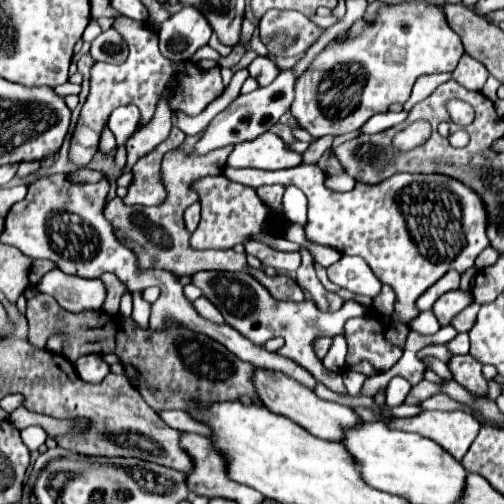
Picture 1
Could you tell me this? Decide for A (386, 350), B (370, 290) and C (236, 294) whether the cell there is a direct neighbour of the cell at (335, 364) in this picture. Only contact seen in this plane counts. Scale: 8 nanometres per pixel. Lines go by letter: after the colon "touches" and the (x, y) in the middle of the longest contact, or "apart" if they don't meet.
A: touches (347, 351)
B: apart
C: touches (328, 369)

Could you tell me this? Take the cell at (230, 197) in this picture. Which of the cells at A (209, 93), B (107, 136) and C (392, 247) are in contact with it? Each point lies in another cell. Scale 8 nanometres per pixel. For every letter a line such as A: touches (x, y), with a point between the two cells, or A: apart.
A: apart
B: apart
C: touches (238, 182)

